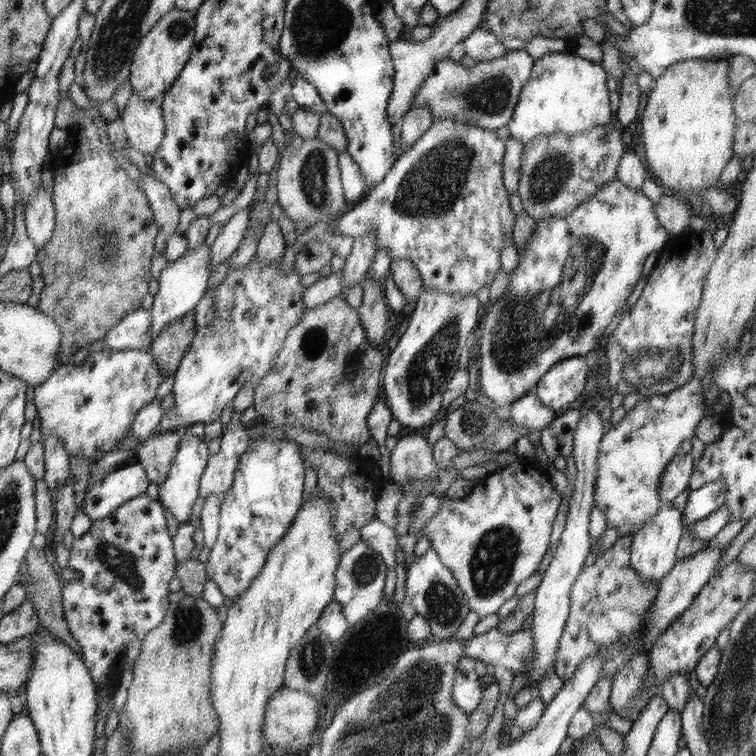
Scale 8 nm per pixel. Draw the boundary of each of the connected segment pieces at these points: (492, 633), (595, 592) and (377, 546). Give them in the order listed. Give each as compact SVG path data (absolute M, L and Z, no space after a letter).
M496 626L484 634L466 639L466 643L463 654L466 658L508 668L515 675L524 674L534 655L532 630L521 629L505 635Z
M631 535L620 537L610 549L598 554L592 565L584 567L571 590L571 605L562 633L554 670L564 683L588 657L602 655L602 677L614 680L632 657L644 652L644 632L648 613L658 596L659 582L644 581L631 565Z
M378 517L368 522L368 525L360 528L360 540L367 543L380 557L384 558L384 562L388 563L387 588L384 589L384 597L393 597L396 585L396 546L398 542L399 532L380 522Z

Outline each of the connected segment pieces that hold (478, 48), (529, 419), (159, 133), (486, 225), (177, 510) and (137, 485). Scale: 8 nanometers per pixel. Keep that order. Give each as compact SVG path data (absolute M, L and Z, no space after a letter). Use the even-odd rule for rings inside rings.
M478 26L463 40L463 50L476 63L491 61L509 52L506 46L500 43L498 39L499 37L494 33Z
M535 392L526 394L519 401L510 404L510 420L519 427L541 431L550 425L556 416L558 412L542 404Z
M132 93L131 97L119 117L126 139L130 146L144 154L154 154L156 149L163 144L164 137L167 134L166 120L163 118L163 110L159 105L159 101L146 100L138 97L136 93Z
M445 118L433 121L432 126L414 142L414 146L399 156L395 164L392 165L391 172L388 172L380 184L368 190L367 195L359 203L354 204L340 217L336 217L334 221L324 226L323 239L326 239L329 234L343 234L355 239L374 231L379 247L377 250L388 250L392 261L408 258L416 266L423 278L423 290L440 290L444 294L459 294L459 296L476 294L484 285L490 286L492 278L500 272L500 250L510 240L512 227L515 227L514 210L510 208L510 202L508 202L509 192L506 189L506 184L502 184L502 156L506 156L506 143L498 138L495 131L458 122L456 119Z
M182 432L182 439L178 443L176 458L174 458L165 480L158 486L158 501L170 510L175 518L178 519L180 525L186 524L188 520L191 520L196 500L200 498L200 481L204 472L206 472L209 461L208 456L210 456L208 454L208 444L204 440L204 436Z
M140 463L116 468L88 488L84 508L80 509L93 522L104 520L132 498L144 495L149 484L147 471Z

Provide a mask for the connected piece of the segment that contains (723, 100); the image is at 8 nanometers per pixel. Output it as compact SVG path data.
M700 58L678 62L654 80L642 114L642 144L646 152L648 170L662 186L675 193L700 192L710 186L716 187L720 174L734 156L735 134L738 120L734 114L734 94L730 90L730 60Z

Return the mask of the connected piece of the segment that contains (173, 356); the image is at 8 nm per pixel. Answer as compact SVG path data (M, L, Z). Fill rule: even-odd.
M187 315L180 318L180 321L166 326L166 329L152 341L152 347L148 351L155 356L168 377L179 369L180 361L195 340L196 333L194 315Z

